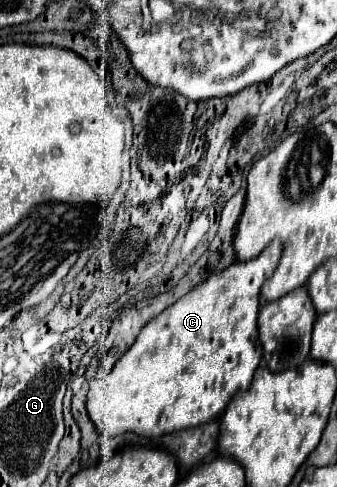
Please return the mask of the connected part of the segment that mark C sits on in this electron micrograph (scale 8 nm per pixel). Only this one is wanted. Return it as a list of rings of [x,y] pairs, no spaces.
[[[273,240],[259,256],[247,260],[247,262],[235,262],[231,264],[229,268],[221,270],[221,272],[213,272],[213,276],[209,276],[205,282],[197,284],[189,294],[185,294],[183,298],[179,298],[173,306],[169,306],[167,310],[163,310],[159,316],[155,316],[143,330],[141,334],[137,336],[137,340],[133,342],[133,346],[117,360],[115,368],[99,378],[95,384],[91,384],[89,392],[87,392],[87,412],[89,412],[89,418],[95,422],[97,426],[97,432],[103,436],[103,438],[111,438],[111,436],[121,436],[125,432],[135,432],[139,436],[151,436],[151,438],[157,438],[157,436],[163,436],[163,434],[171,434],[171,432],[177,432],[177,430],[185,430],[185,428],[193,428],[197,424],[205,424],[209,420],[215,420],[223,414],[227,402],[241,390],[249,388],[251,380],[253,380],[253,372],[259,368],[261,364],[261,342],[257,338],[257,312],[261,308],[261,298],[259,298],[259,290],[263,286],[263,282],[275,272],[277,264],[279,264],[279,258],[281,258],[281,242],[279,240]]]

